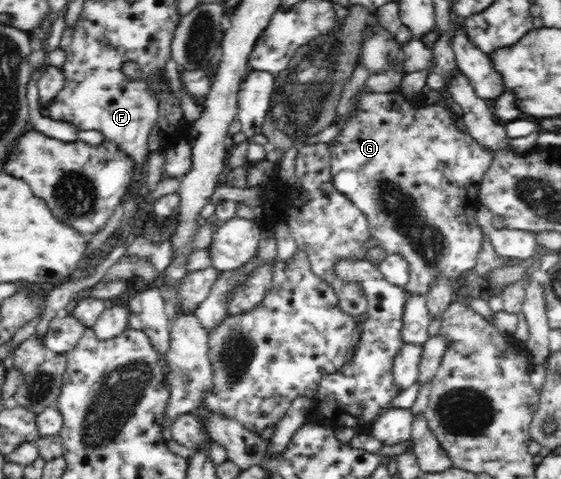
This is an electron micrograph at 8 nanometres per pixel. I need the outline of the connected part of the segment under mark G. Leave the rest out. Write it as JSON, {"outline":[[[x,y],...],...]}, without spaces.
{"outline":[[[393,89],[389,93],[367,93],[365,97],[361,97],[361,100],[363,100],[361,101],[361,109],[355,116],[347,114],[339,121],[342,128],[339,135],[332,141],[331,174],[334,186],[351,201],[354,201],[361,211],[367,213],[369,227],[372,229],[372,237],[380,241],[382,248],[388,254],[400,253],[409,262],[410,276],[408,282],[404,285],[406,291],[420,291],[425,294],[431,277],[435,277],[441,271],[454,277],[454,279],[460,280],[475,267],[477,254],[481,251],[486,239],[483,229],[477,224],[476,215],[477,208],[481,204],[478,200],[480,181],[483,180],[492,163],[492,155],[459,127],[452,113],[443,107],[440,102],[430,106],[415,107],[414,109],[414,106],[410,105],[409,101],[406,101],[405,97],[399,93],[399,89]]]}

